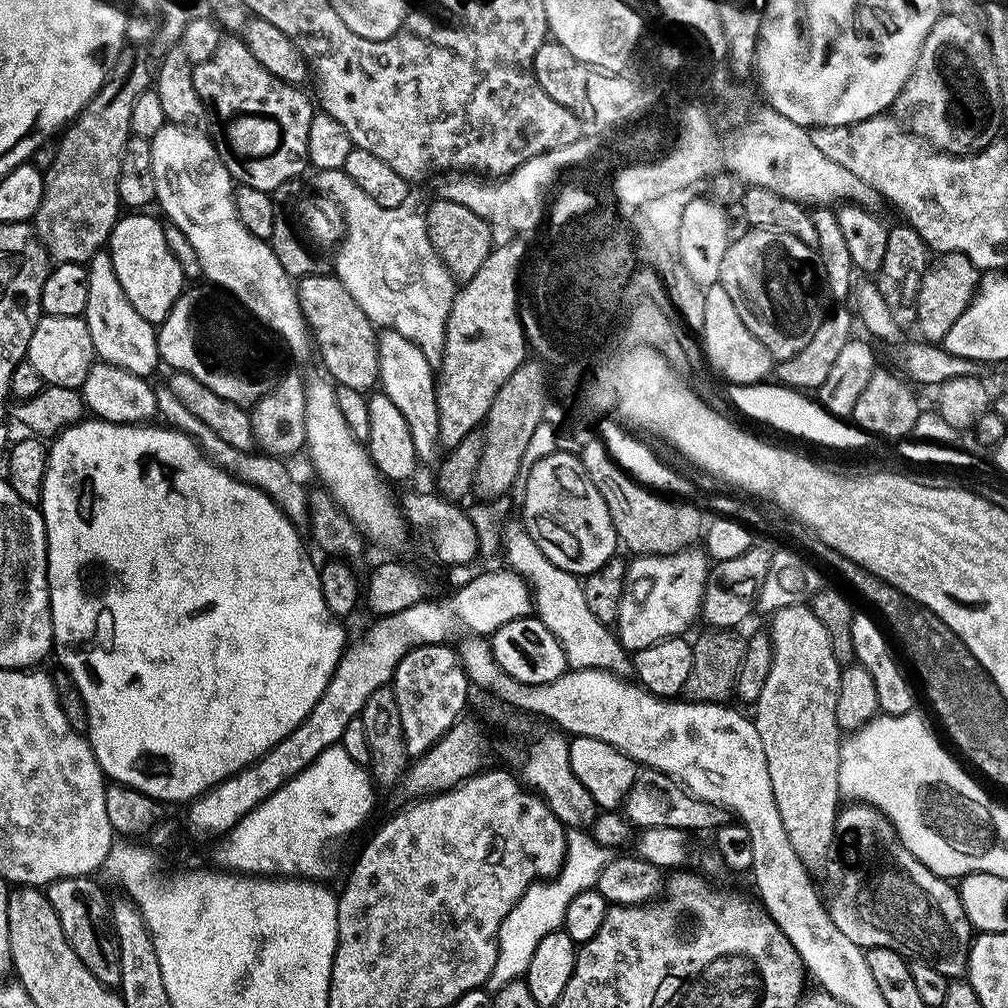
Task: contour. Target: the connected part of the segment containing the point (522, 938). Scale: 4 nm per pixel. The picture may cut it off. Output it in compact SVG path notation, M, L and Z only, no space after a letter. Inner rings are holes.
M572 830L568 832L568 856L564 860L564 868L560 875L539 884L532 884L530 890L510 910L500 931L500 953L494 966L494 974L490 981L493 993L500 992L514 980L524 980L530 970L530 962L534 962L534 954L538 946L550 934L561 931L564 927L566 910L570 910L570 902L578 898L578 894L595 889L602 870L614 859L613 853L595 839L587 831Z

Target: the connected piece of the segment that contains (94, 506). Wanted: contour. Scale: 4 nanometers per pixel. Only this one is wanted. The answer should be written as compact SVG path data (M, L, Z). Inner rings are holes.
M97 362L93 364L90 374L87 375L86 382L80 389L80 393L84 398L85 407L91 412L91 415L93 412L94 415L102 420L85 419L83 422L74 425L74 427L67 428L67 430L51 441L48 453L48 473L44 483L44 498L42 501L42 511L46 522L46 530L48 531L48 581L50 582L50 602L52 603L52 621L54 622L54 656L60 659L61 666L68 671L69 678L76 683L76 688L84 702L88 716L86 735L92 749L96 751L96 760L99 762L105 777L117 785L124 785L127 788L134 789L134 791L140 791L164 806L184 803L184 805L187 805L196 799L200 799L205 793L212 791L222 781L226 781L232 776L241 774L245 769L251 768L266 753L280 745L285 738L289 737L309 717L314 710L314 706L318 704L322 694L325 693L330 678L336 673L341 658L347 651L348 641L346 642L346 638L348 639L348 632L339 621L334 620L329 608L325 606L325 599L322 597L320 574L317 565L312 565L311 558L304 556L304 544L300 541L299 536L301 533L295 524L289 520L287 514L272 501L271 497L265 494L262 489L252 488L250 485L244 484L224 472L218 465L212 464L204 456L200 445L186 433L176 431L167 426L139 428L138 424L144 424L159 417L156 389L145 377L130 374L129 371L122 370L120 367Z

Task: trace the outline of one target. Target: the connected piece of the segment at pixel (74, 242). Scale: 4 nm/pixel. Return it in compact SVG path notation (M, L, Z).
M125 49L111 71L108 83L92 100L90 106L71 125L60 142L59 158L54 166L45 173L45 190L39 214L34 221L37 236L48 251L49 257L57 265L83 264L88 265L99 252L105 251L106 245L122 218L123 204L118 194L121 182L122 163L128 153L132 135L134 106L142 94L151 91L154 84L154 66L144 58L138 58L135 49Z

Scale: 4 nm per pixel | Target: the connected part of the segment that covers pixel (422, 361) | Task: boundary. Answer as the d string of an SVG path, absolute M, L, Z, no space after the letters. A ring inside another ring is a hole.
M395 334L385 336L388 336L382 340L385 354L380 358L381 391L404 415L421 463L426 466L437 465L442 456L442 445L440 411L437 404L438 378L435 367L428 362L424 352L412 342Z

